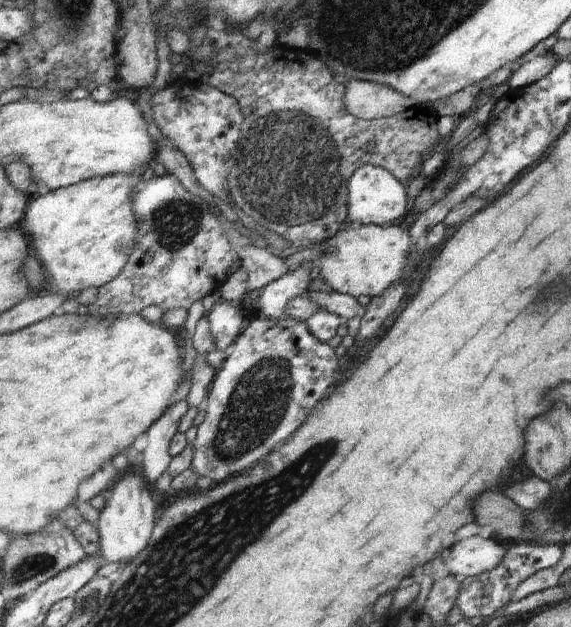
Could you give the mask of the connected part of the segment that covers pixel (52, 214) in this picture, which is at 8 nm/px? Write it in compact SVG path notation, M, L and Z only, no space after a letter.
M139 174L95 177L61 190L50 191L32 201L20 228L28 235L32 254L45 269L48 293L75 295L91 287L100 289L113 282L124 271L137 240L137 217L133 211L132 190Z

